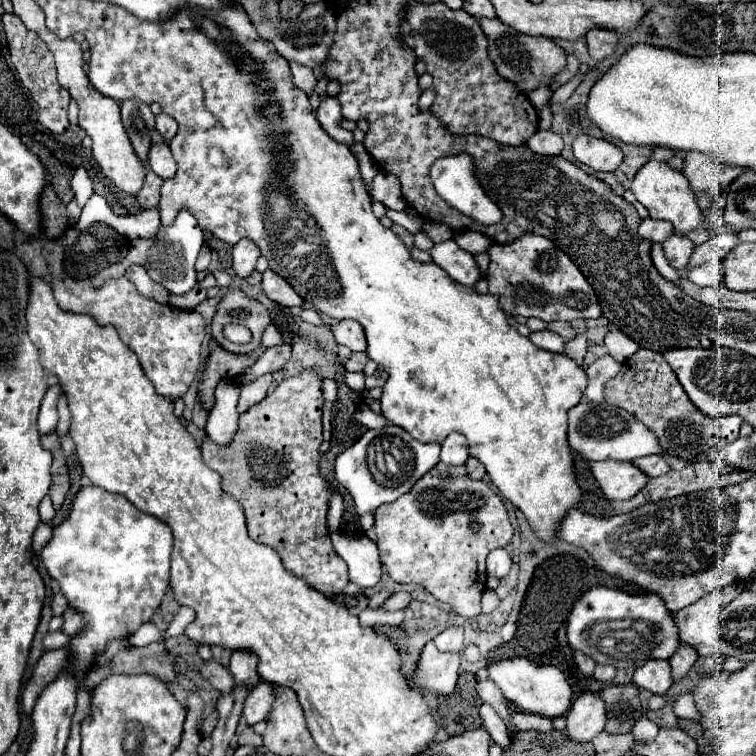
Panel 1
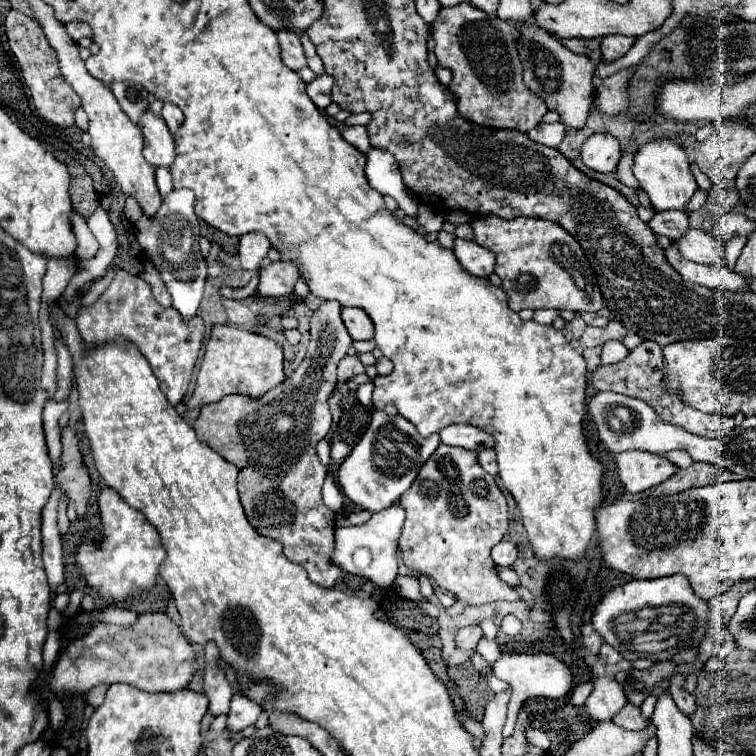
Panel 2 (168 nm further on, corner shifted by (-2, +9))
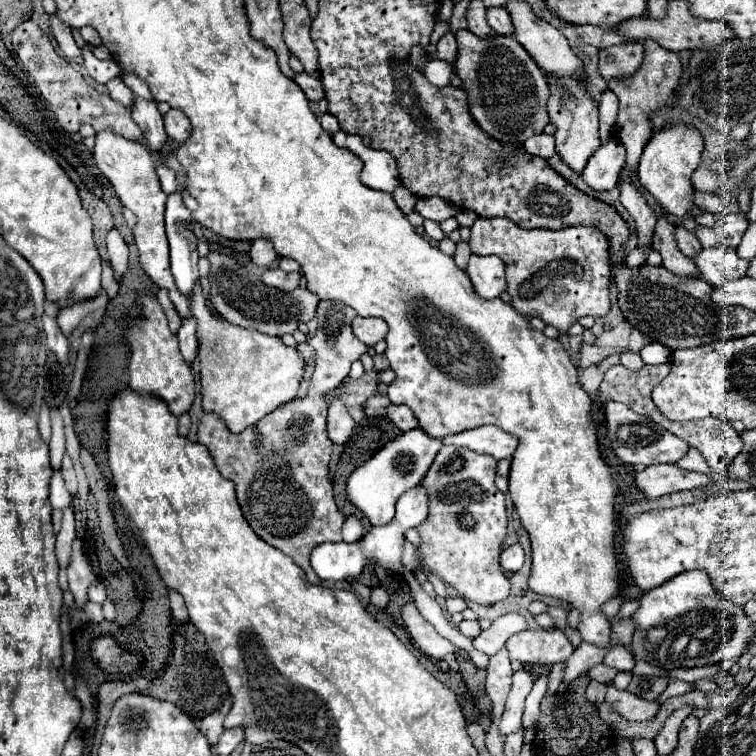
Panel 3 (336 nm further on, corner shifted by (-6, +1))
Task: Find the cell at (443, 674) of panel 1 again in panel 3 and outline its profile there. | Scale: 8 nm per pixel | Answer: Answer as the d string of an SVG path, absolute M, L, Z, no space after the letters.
M507 613L495 619L489 629L485 629L477 639L473 639L473 645L487 655L497 653L511 635L525 631L527 627L527 619L521 613Z

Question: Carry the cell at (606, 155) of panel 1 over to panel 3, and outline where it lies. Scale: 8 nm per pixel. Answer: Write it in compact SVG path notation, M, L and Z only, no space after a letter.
M611 139L589 157L581 177L593 191L609 191L617 185L623 165L625 165L625 147L619 141Z

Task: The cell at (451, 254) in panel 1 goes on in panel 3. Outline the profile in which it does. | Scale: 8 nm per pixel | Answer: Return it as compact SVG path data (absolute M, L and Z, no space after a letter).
M471 255L469 265L467 265L467 275L471 279L473 291L481 299L495 299L503 291L507 291L505 265L495 255L489 255L489 257Z

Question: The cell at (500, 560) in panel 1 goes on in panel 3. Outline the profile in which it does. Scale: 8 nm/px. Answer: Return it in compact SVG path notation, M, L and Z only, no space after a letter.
M519 543L507 547L503 553L501 553L501 565L507 569L507 571L519 571L523 567L523 549Z

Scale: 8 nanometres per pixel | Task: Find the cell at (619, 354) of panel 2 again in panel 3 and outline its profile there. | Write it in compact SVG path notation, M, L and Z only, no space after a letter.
M623 351L621 353L621 365L627 367L627 369L631 369L631 371L639 371L643 367L643 359L635 351Z

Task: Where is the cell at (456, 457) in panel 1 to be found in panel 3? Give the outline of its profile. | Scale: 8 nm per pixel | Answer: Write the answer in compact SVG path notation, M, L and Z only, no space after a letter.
M483 425L471 431L461 431L457 435L447 435L443 443L467 447L477 453L487 453L493 455L495 459L511 459L519 445L519 439L495 425Z

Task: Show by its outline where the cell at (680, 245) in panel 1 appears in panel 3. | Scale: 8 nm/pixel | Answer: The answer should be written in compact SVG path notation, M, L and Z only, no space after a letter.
M727 245L703 249L695 259L695 265L703 275L703 281L715 287L721 287L745 277L749 269L749 261L743 261L737 255L737 251Z

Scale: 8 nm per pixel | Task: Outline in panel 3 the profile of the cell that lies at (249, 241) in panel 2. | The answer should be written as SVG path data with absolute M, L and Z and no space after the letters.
M255 239L249 255L251 255L251 261L261 267L269 267L271 261L275 261L275 257L277 257L271 241L267 241L267 239Z

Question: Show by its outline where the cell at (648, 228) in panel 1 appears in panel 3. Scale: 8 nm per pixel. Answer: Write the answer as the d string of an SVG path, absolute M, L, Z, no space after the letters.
M681 225L675 227L675 237L677 237L679 249L681 249L687 257L691 257L691 259L695 259L695 257L699 255L699 251L703 249L701 243L699 243L699 239L697 239L693 233L687 233L687 229L681 227Z

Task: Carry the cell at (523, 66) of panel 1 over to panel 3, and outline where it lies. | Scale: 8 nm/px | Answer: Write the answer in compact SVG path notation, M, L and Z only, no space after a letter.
M547 77L547 83L549 83L549 89L551 89L549 117L551 117L551 123L557 127L557 131L555 131L555 151L575 173L581 173L585 169L589 157L601 145L597 101L587 93L585 85L577 79Z

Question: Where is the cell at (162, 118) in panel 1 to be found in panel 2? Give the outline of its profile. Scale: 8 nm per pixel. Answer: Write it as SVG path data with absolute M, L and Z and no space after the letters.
M165 103L165 105L163 105L163 119L165 119L169 131L175 133L175 131L179 129L179 125L183 123L183 113L181 113L181 109L179 109L177 105Z

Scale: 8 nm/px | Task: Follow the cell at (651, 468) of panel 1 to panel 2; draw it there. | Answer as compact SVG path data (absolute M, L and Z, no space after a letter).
M669 451L669 453L667 453L667 459L669 459L673 465L677 465L677 467L687 467L687 465L693 463L693 459L691 459L687 453L683 453L683 451Z

